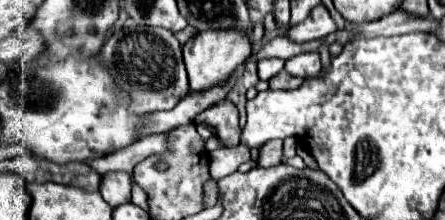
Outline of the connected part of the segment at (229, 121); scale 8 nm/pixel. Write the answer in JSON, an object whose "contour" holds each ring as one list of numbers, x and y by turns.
{"contour":[[222,100,220,104,214,104,196,116,196,124,210,128,212,134,224,146,238,146,240,136,238,120,240,120,238,108,230,100]]}

